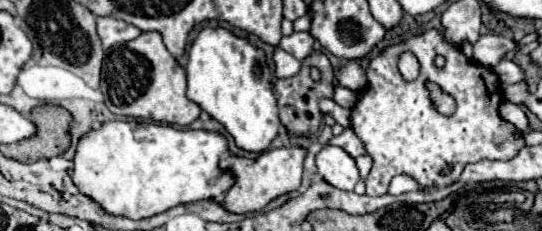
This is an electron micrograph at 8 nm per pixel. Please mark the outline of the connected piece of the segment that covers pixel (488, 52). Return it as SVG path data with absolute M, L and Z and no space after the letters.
M481 35L473 45L473 59L481 65L495 67L507 51L511 51L511 39L501 35Z

